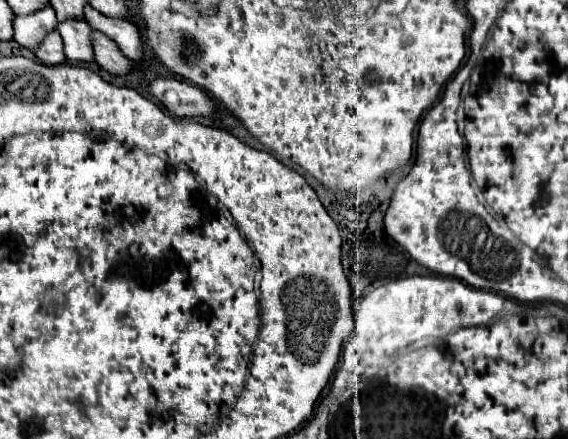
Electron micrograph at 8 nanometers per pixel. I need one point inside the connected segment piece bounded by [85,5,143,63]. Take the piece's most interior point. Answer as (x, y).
(126, 34)

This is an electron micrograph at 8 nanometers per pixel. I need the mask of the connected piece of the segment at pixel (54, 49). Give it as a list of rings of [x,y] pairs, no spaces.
[[[51,31],[51,33],[45,37],[43,45],[35,51],[35,55],[37,55],[37,57],[41,59],[41,63],[45,63],[45,65],[65,63],[67,57],[65,57],[65,53],[63,53],[63,39],[61,39],[61,35],[59,35],[57,31]]]

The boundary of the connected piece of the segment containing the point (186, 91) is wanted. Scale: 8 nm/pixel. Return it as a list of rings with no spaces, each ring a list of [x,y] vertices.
[[[157,77],[151,83],[149,91],[167,107],[169,113],[179,119],[215,115],[215,103],[211,101],[211,97],[207,97],[199,87],[187,85],[183,81]]]

